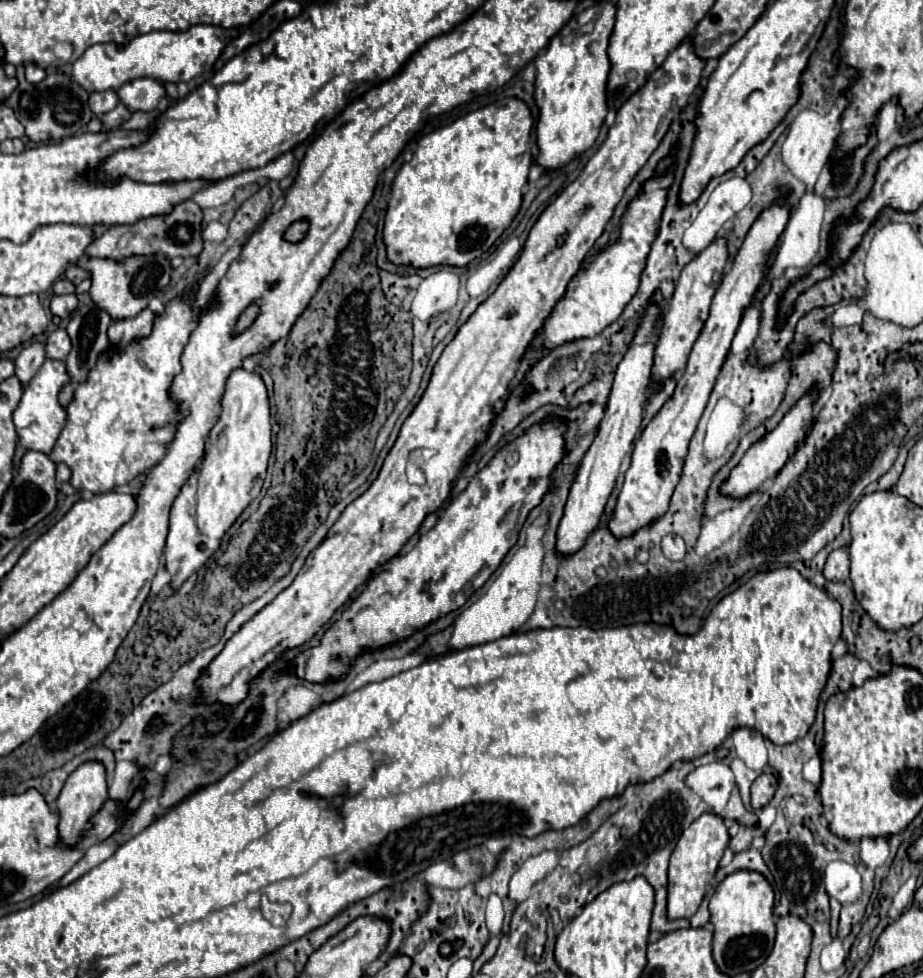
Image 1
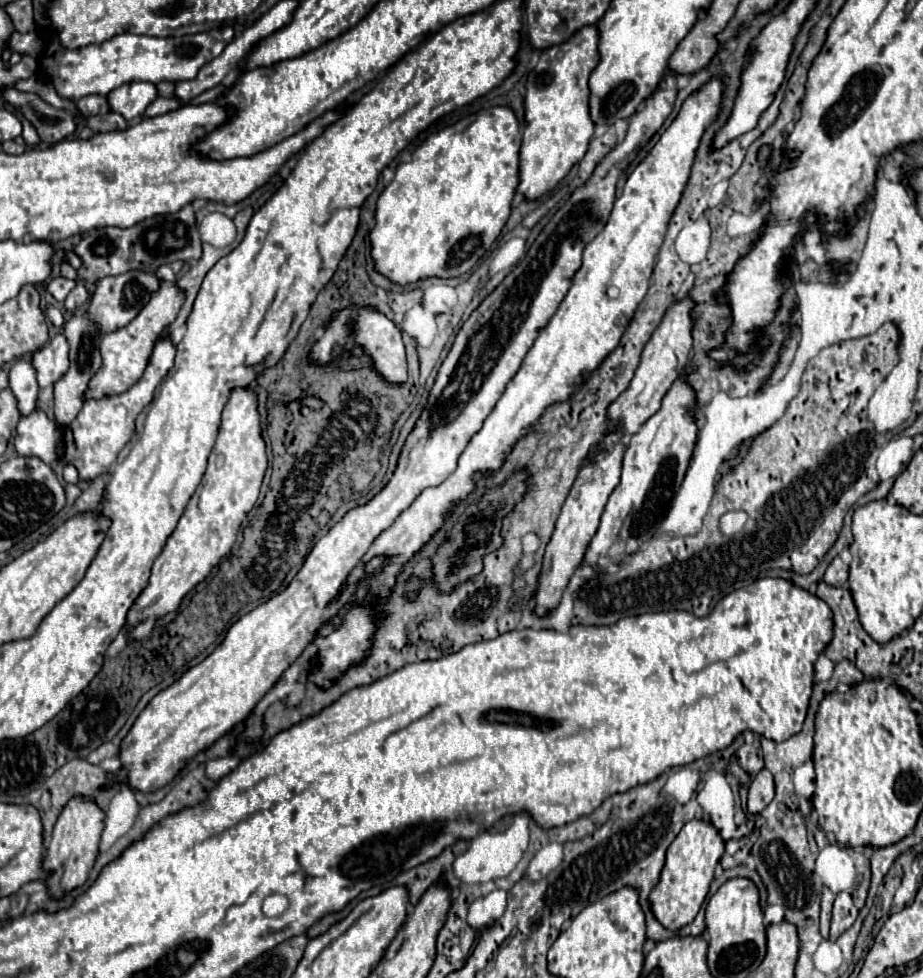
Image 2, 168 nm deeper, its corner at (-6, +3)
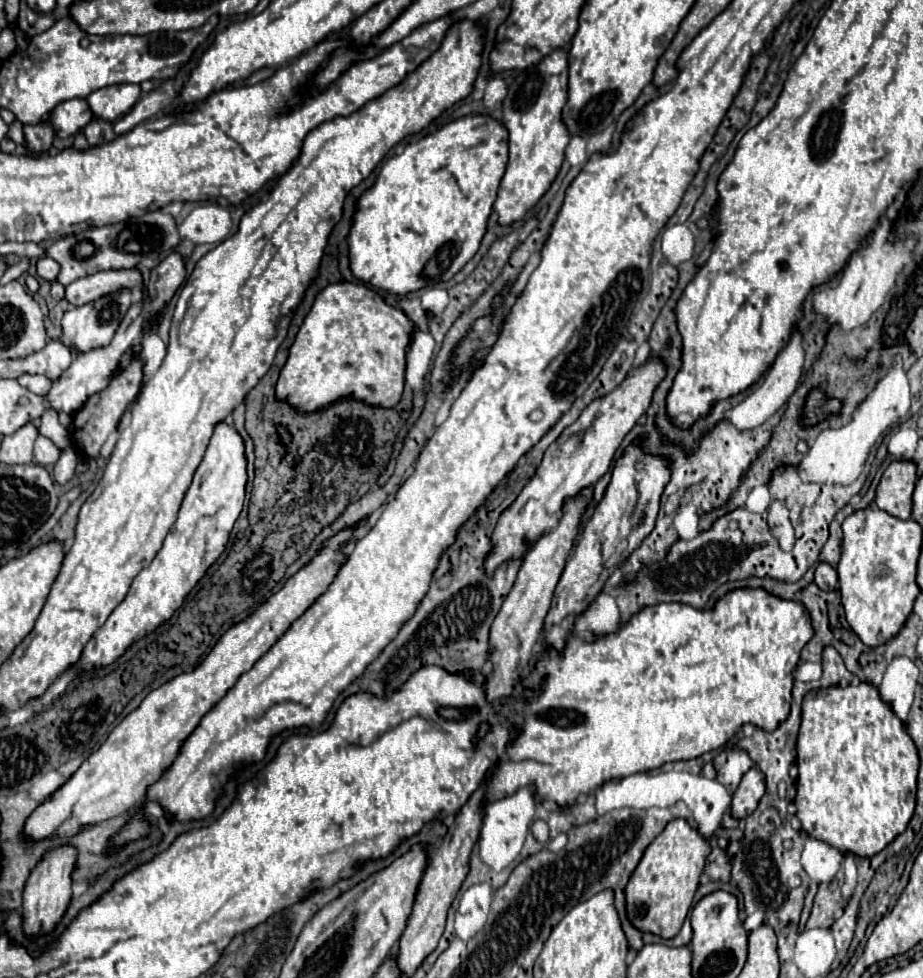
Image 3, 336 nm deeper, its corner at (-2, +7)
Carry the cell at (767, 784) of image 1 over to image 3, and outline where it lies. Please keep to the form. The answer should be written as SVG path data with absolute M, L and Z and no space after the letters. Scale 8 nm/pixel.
M752 767L742 777L742 781L732 797L732 815L736 819L748 817L758 807L758 801L762 799L764 791L766 791L766 777L760 769Z

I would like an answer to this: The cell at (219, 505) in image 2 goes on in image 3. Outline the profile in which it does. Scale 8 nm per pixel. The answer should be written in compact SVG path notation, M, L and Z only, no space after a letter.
M220 421L214 427L214 435L206 449L206 455L194 473L194 481L186 491L178 519L172 525L168 537L164 539L162 549L158 551L154 561L134 577L126 599L112 611L108 621L88 641L76 667L90 669L110 665L134 641L168 621L172 613L184 603L184 597L194 589L194 585L202 579L208 567L226 549L230 531L246 499L246 465L246 447L242 435L232 423Z

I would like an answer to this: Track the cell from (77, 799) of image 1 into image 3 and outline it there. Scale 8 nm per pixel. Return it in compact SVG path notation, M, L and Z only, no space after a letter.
M60 845L58 849L52 849L46 853L40 863L32 869L26 887L24 887L24 931L26 935L40 935L40 933L52 933L56 923L62 919L68 901L72 897L72 873L76 869L78 849L74 845Z

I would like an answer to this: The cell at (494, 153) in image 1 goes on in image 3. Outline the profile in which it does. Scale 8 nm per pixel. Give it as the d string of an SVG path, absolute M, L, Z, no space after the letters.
M466 115L440 131L410 143L402 155L390 157L378 181L358 201L350 229L350 269L378 289L406 295L422 287L450 281L478 251L508 163L508 129L490 115Z

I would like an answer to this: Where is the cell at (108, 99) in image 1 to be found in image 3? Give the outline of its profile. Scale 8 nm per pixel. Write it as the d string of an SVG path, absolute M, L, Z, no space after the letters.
M70 99L70 101L62 101L52 113L50 113L50 121L54 123L54 131L58 137L70 137L78 131L82 131L90 121L92 121L94 113L88 107L86 99Z

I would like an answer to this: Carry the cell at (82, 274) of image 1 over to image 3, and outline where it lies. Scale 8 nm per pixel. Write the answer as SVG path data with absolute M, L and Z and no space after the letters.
M44 257L36 263L36 269L38 269L38 277L46 279L46 281L54 281L60 273L60 265L52 259L52 257Z

